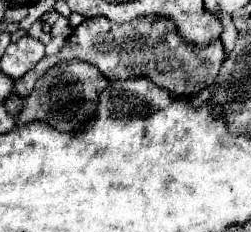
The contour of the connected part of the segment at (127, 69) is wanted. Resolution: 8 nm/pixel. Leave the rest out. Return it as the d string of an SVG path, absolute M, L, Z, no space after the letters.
M90 17L82 25L74 29L74 33L66 39L64 47L56 55L46 55L34 71L28 71L22 79L16 81L16 93L20 97L28 97L38 81L50 67L62 61L82 59L94 65L106 79L110 81L126 81L132 77L148 77L158 87L168 89L172 97L194 97L202 93L216 81L216 75L224 63L224 47L220 41L214 41L206 49L192 49L178 35L170 19L152 19L138 17L130 23L112 23L106 17Z

